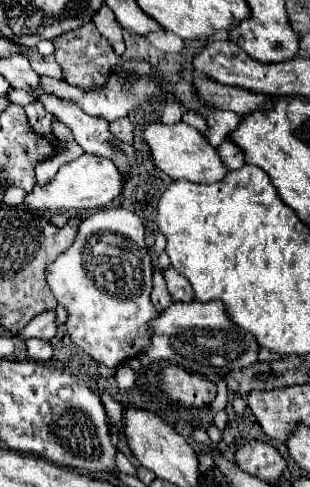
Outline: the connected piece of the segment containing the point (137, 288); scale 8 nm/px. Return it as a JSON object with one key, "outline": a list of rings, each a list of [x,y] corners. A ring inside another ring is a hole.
{"outline":[[[106,208],[82,220],[74,244],[46,270],[48,286],[68,310],[66,328],[72,342],[92,360],[120,366],[150,344],[148,322],[160,316],[150,302],[152,264],[140,218],[124,208]]]}

